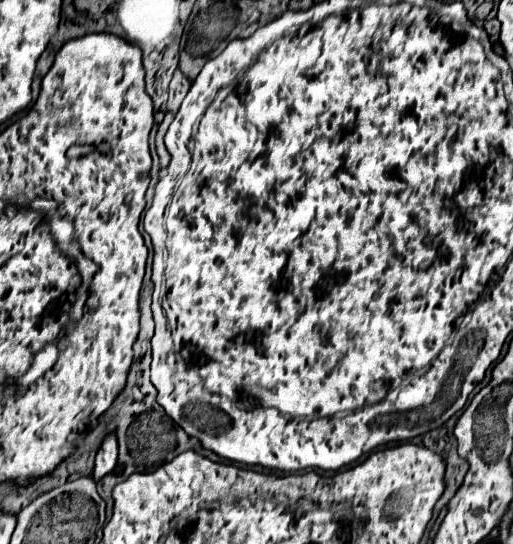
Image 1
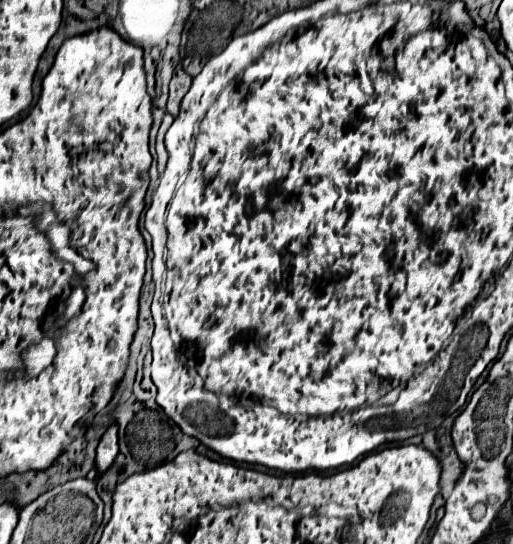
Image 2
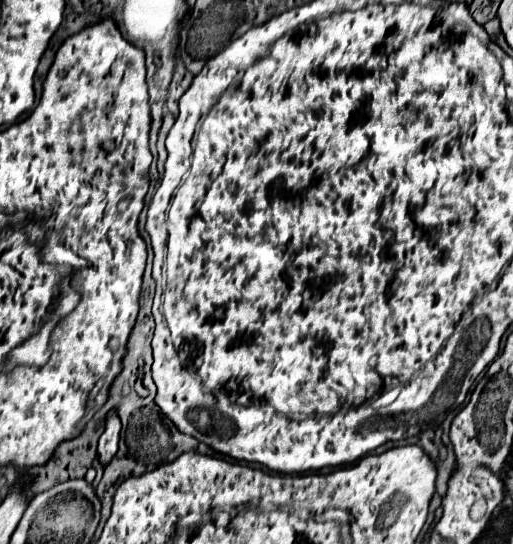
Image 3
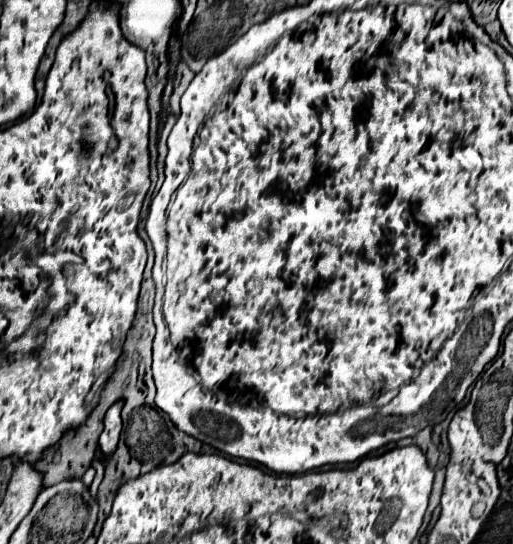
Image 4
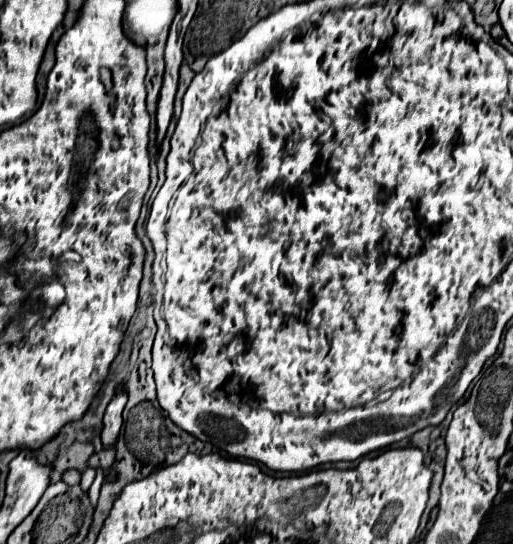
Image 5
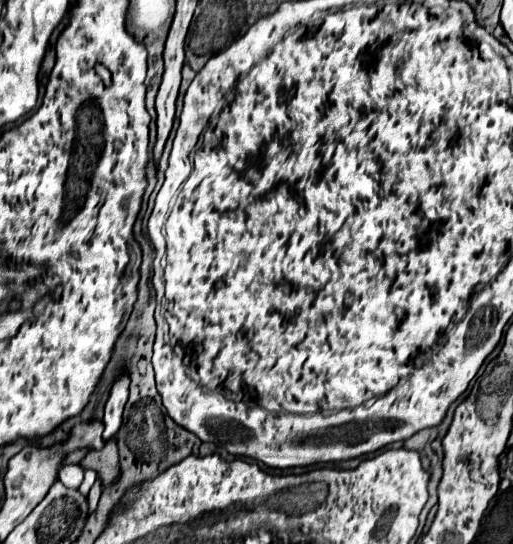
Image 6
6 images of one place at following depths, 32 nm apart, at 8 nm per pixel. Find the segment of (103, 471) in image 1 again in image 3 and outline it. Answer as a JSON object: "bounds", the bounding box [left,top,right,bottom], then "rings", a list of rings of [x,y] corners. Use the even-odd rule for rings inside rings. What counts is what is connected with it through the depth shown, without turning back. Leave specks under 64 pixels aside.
{"bounds":[98,408,120,466],"rings":[[[116,408],[108,412],[106,416],[106,430],[104,434],[100,436],[100,442],[98,442],[98,458],[100,462],[106,466],[112,456],[116,454],[116,448],[118,448],[118,436],[120,436],[120,418],[116,414]]]}

